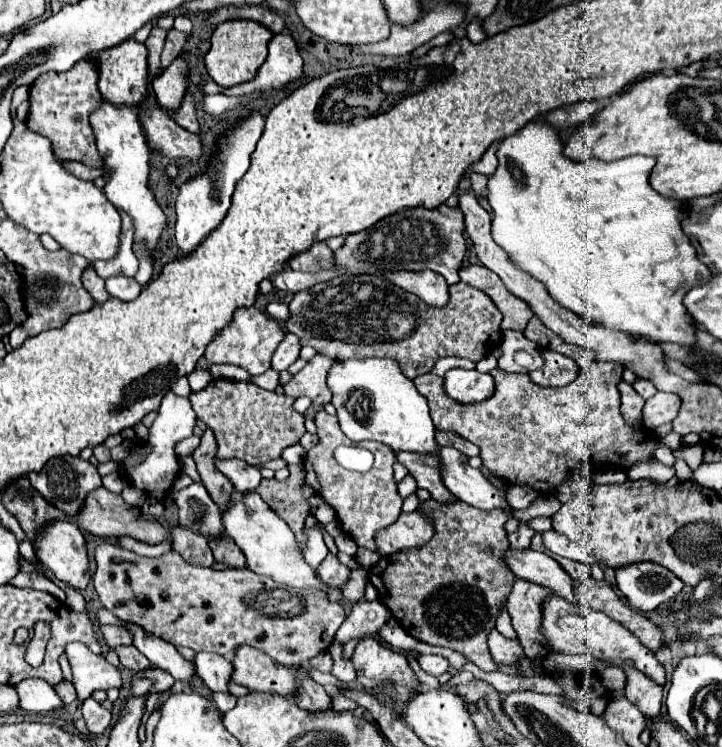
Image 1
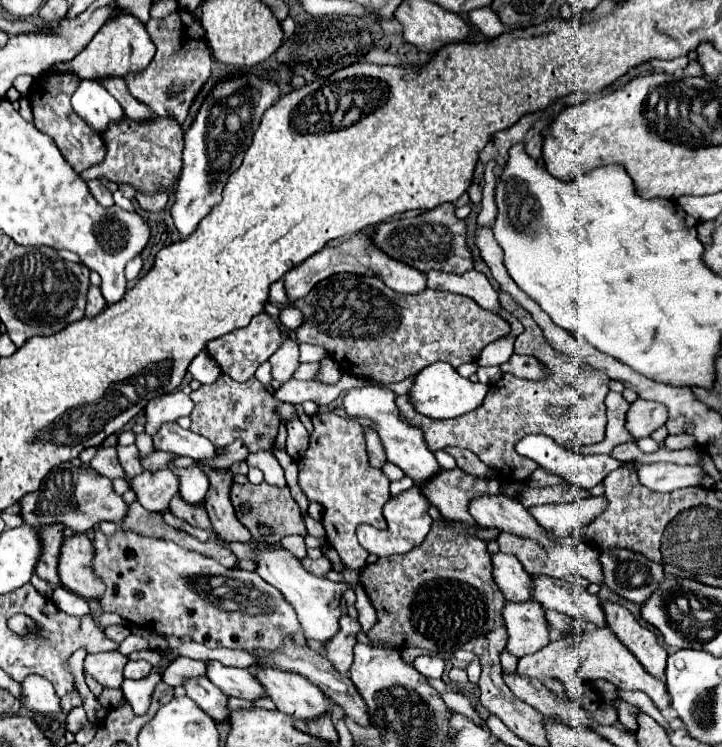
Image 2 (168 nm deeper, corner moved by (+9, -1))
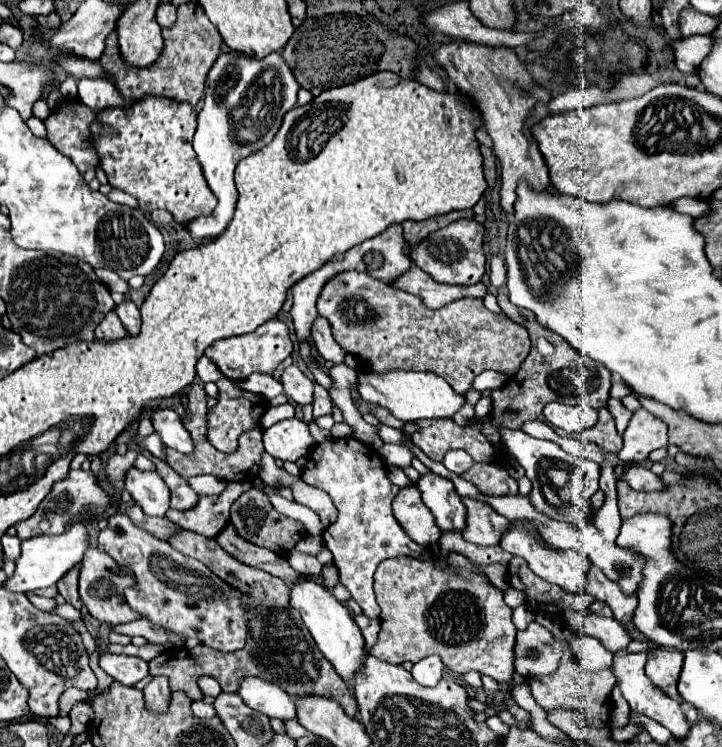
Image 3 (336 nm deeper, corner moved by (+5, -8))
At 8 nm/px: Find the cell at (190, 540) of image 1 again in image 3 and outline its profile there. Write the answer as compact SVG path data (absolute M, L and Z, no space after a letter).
M249 481L229 482L221 495L203 495L193 511L169 509L167 517L183 529L195 531L205 537L217 537L229 523L231 503L252 487Z

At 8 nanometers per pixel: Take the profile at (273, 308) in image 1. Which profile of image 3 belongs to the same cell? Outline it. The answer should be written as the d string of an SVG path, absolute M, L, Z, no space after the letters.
M317 317L315 323L313 323L313 341L315 341L315 347L319 351L319 355L325 359L325 361L333 361L333 363L343 363L345 361L345 351L341 351L341 347L335 343L333 335L331 335L331 325L327 319L323 317Z

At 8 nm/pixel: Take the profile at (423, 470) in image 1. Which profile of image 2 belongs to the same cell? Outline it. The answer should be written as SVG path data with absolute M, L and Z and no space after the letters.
M455 468L439 470L439 476L433 476L433 480L421 484L419 490L429 498L433 506L437 506L443 518L475 524L475 520L467 512L469 500L479 494L499 494L501 482L497 478L489 480L485 476L475 478L467 472L461 472L461 468Z

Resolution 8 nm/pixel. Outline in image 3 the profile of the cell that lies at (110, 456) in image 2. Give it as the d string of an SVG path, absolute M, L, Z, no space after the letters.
M129 469L125 489L131 493L135 503L147 515L163 517L169 509L169 487L161 481L157 471Z

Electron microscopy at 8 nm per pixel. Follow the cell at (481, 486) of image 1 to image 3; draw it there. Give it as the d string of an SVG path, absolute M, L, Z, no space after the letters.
M511 527L503 535L501 547L517 557L523 557L527 561L529 569L535 575L539 575L541 579L545 579L553 585L559 585L567 593L585 593L585 571L589 571L589 567L591 567L591 563L589 563L589 559L585 559L585 555L581 555L577 551L549 551L549 549L541 547L533 537L519 531L517 527Z

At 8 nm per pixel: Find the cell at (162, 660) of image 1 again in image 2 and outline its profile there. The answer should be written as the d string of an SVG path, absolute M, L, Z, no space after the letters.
M191 678L191 680L183 680L183 688L187 692L187 696L205 712L209 712L209 716L213 720L227 720L229 718L229 710L227 710L227 696L221 694L221 690L217 690L209 678Z

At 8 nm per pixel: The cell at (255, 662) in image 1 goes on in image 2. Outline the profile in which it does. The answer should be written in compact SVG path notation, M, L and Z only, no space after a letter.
M259 666L255 678L265 688L267 698L275 702L277 710L291 714L295 720L311 720L331 710L331 700L299 674Z

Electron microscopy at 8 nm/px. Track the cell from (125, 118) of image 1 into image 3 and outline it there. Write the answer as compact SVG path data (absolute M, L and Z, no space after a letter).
M79 79L79 101L101 111L105 107L123 107L125 99L109 79Z

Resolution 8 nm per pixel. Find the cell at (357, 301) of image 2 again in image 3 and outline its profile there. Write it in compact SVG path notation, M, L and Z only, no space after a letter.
M343 271L329 279L319 293L317 311L321 317L329 319L333 327L333 339L339 343L339 347L345 353L351 353L355 357L359 355L359 359L365 361L367 369L377 373L387 373L395 369L431 371L443 377L461 395L471 389L473 379L485 369L515 375L523 359L529 355L531 347L527 329L511 323L501 313L489 311L483 305L483 299L461 299L445 305L443 309L427 309L417 295L399 291L389 283L381 283L379 279L373 279L359 271Z

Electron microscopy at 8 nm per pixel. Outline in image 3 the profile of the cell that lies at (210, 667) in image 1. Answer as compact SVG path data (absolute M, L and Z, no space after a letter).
M259 677L243 679L241 687L239 687L239 695L251 709L261 711L267 717L277 717L281 721L289 721L289 719L295 719L295 715L297 715L293 697L289 697L285 691L281 691L281 687L267 683Z

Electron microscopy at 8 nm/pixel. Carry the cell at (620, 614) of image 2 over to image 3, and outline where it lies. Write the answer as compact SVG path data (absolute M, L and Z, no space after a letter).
M649 651L649 661L645 667L647 677L663 689L671 699L683 703L677 691L677 679L681 675L683 653L681 651Z

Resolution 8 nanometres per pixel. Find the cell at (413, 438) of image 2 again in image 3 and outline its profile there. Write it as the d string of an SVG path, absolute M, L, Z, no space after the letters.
M429 473L419 477L417 487L423 495L423 503L433 513L439 529L445 531L463 531L465 529L465 505L461 503L451 481Z

